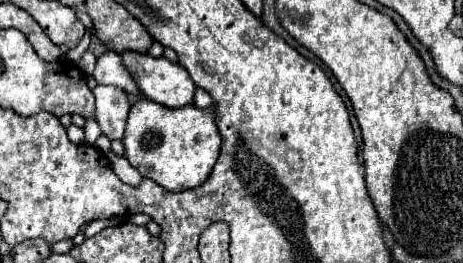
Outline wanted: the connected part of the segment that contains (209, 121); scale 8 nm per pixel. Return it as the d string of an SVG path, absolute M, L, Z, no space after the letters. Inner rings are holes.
M148 98L132 104L126 132L122 138L128 162L144 176L160 184L164 190L180 192L184 188L200 186L212 172L220 154L220 134L214 122L214 110L200 110L184 106L170 110Z

